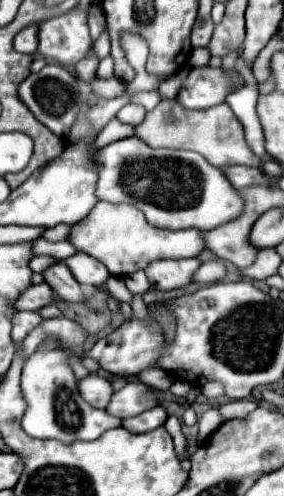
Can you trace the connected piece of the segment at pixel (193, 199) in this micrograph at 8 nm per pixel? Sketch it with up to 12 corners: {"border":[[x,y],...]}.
{"border":[[190,150],[98,152],[96,196],[162,228],[226,224],[242,196]]}

